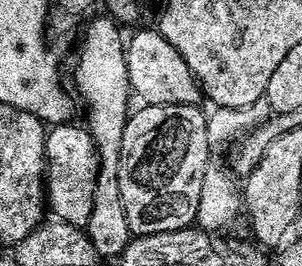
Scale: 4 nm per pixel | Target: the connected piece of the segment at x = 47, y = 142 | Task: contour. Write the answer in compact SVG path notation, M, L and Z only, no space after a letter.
M76 123L53 125L47 130L44 139L44 155L46 158L46 201L59 220L71 225L87 226L90 219L90 207L94 203L94 187L96 173L100 169L100 161L96 158L96 148L87 128L76 126Z

